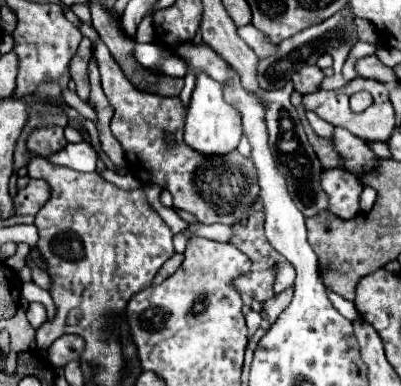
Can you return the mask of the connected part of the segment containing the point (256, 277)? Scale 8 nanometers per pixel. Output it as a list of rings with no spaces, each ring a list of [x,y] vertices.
[[[275,269],[249,271],[249,273],[243,273],[243,277],[233,279],[233,285],[241,295],[249,295],[255,301],[267,301],[275,295],[273,293],[275,275],[277,275]]]

